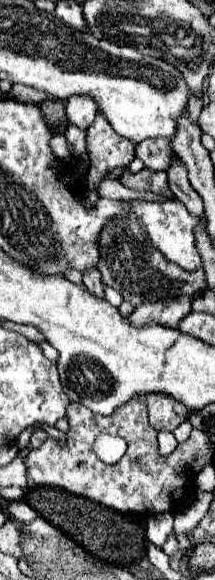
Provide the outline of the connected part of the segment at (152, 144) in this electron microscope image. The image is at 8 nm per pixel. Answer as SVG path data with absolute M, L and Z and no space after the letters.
M148 138L146 142L136 144L134 156L144 162L150 170L166 170L170 166L172 146L168 138Z

